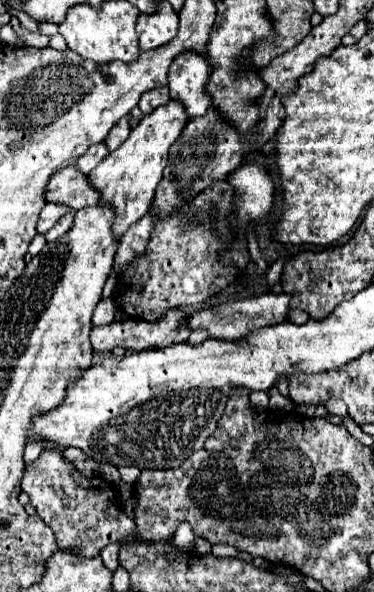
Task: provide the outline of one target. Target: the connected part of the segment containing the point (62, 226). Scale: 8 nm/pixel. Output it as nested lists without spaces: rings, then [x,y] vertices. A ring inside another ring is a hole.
[[[71,212],[63,214],[63,216],[59,218],[59,222],[57,222],[49,232],[47,232],[45,240],[47,240],[47,242],[55,242],[59,236],[63,236],[63,234],[71,228],[71,224],[73,224],[73,214],[71,214]]]

